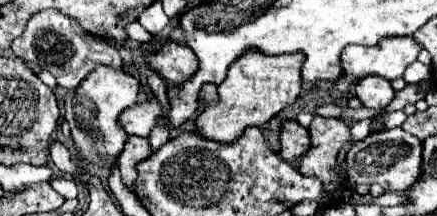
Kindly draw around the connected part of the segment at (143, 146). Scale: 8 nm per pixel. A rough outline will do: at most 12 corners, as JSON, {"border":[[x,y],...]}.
{"border":[[129,138],[119,156],[123,184],[135,192],[137,164],[147,160],[147,140]]}

